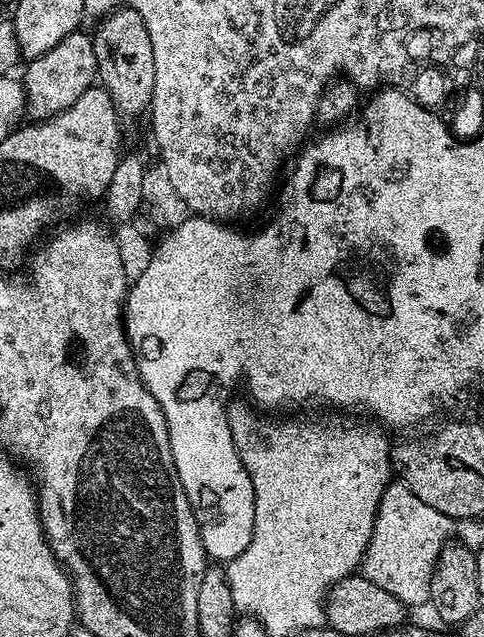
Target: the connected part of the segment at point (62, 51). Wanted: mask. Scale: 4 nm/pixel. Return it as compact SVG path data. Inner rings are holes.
M85 30L73 31L60 45L48 49L40 57L29 60L26 66L26 79L24 78L24 90L26 93L27 116L34 121L45 121L51 115L58 115L64 109L68 109L98 78L98 66L96 65L96 49L94 40Z

